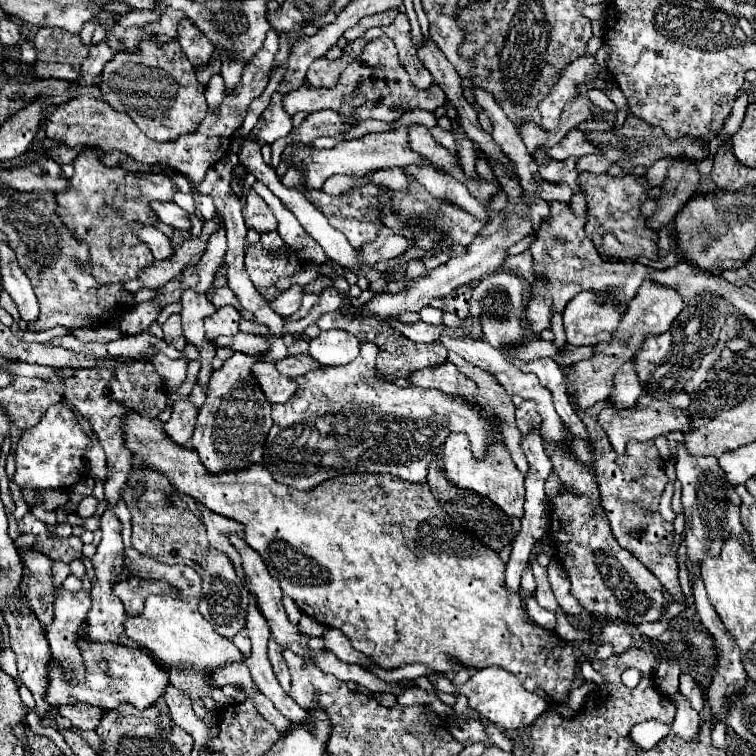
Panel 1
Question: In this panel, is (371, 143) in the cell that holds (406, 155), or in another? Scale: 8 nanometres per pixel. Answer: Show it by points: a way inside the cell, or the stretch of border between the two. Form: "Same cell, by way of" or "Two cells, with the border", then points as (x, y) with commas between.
Same cell, by way of (389, 146)

